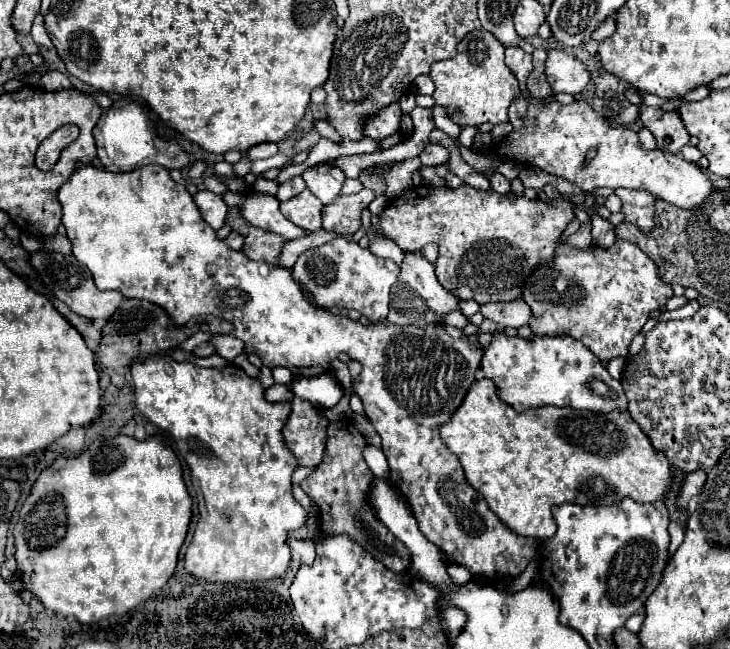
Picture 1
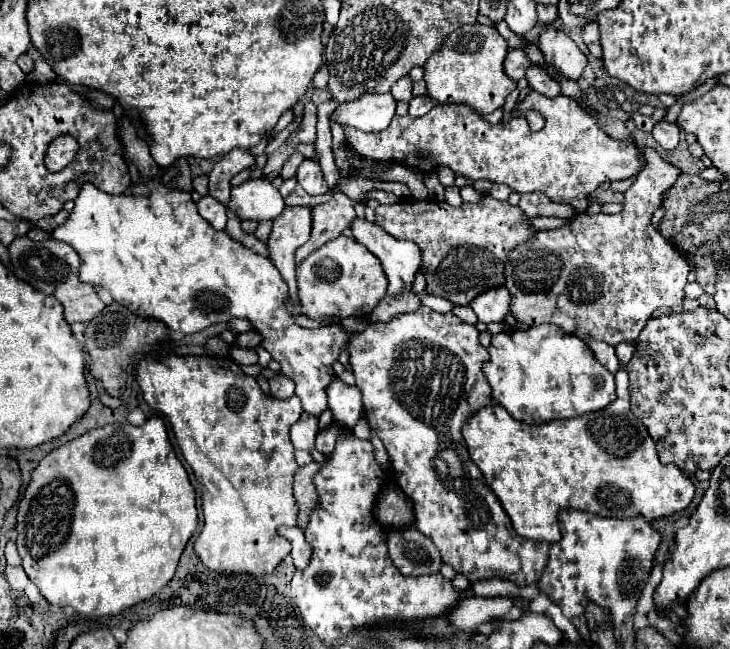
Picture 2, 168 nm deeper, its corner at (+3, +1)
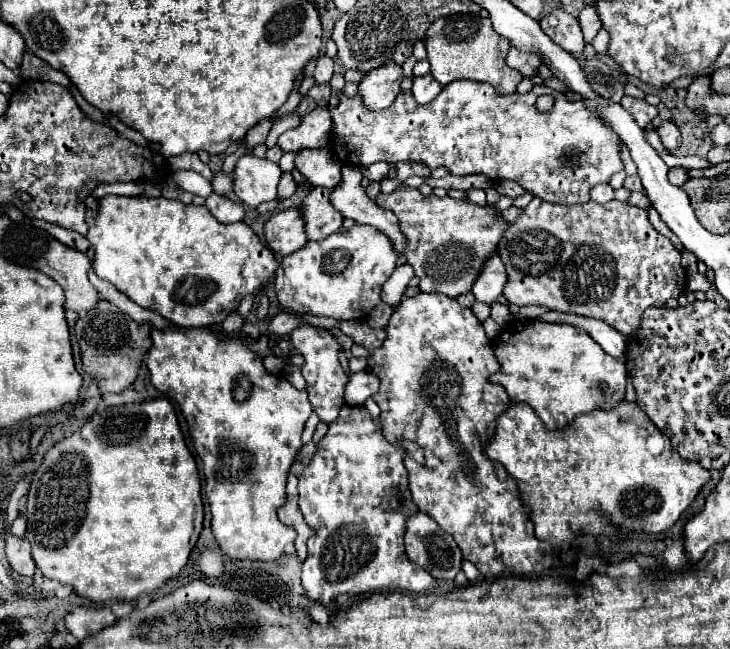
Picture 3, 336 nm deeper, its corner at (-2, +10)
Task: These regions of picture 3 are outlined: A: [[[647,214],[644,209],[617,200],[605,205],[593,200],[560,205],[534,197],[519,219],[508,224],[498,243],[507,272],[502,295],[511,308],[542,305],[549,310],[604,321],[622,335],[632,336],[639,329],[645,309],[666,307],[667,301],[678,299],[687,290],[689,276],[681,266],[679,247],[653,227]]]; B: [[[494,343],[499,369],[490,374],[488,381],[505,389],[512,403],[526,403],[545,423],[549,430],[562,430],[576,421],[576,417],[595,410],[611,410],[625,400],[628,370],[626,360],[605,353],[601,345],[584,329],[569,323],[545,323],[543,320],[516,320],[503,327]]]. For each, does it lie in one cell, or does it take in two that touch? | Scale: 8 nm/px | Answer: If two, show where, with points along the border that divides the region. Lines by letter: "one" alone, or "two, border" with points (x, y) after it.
A: one
B: one

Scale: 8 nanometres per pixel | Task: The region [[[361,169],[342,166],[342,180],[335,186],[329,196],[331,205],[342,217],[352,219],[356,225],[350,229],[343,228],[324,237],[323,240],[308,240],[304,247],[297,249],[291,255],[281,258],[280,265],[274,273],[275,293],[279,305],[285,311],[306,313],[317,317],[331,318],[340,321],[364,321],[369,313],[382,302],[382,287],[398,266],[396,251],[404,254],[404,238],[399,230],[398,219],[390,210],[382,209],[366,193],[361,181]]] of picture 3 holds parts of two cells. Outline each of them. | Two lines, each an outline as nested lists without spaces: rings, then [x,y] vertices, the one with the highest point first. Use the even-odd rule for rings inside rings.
[[[342,166],[342,180],[339,185],[335,186],[331,191],[329,196],[331,205],[334,209],[341,214],[342,217],[352,219],[355,224],[361,225],[372,225],[376,227],[391,240],[392,244],[395,246],[396,251],[404,254],[404,238],[402,238],[402,233],[399,230],[398,219],[390,210],[382,209],[374,202],[366,193],[361,181],[363,175],[361,175],[361,169],[350,166]]]
[[[353,225],[350,229],[343,228],[335,233],[329,235],[329,237],[324,237],[323,240],[311,241],[308,240],[304,247],[297,249],[291,255],[286,255],[286,257],[281,258],[280,265],[274,273],[274,282],[275,282],[275,293],[279,305],[285,311],[294,311],[295,313],[306,313],[307,315],[313,315],[317,317],[326,317],[331,318],[331,320],[340,321],[364,321],[367,319],[369,313],[382,302],[382,287],[388,279],[391,278],[391,274],[395,272],[395,268],[398,266],[398,258],[395,251],[393,251],[391,240],[377,229],[372,227],[372,225]]]

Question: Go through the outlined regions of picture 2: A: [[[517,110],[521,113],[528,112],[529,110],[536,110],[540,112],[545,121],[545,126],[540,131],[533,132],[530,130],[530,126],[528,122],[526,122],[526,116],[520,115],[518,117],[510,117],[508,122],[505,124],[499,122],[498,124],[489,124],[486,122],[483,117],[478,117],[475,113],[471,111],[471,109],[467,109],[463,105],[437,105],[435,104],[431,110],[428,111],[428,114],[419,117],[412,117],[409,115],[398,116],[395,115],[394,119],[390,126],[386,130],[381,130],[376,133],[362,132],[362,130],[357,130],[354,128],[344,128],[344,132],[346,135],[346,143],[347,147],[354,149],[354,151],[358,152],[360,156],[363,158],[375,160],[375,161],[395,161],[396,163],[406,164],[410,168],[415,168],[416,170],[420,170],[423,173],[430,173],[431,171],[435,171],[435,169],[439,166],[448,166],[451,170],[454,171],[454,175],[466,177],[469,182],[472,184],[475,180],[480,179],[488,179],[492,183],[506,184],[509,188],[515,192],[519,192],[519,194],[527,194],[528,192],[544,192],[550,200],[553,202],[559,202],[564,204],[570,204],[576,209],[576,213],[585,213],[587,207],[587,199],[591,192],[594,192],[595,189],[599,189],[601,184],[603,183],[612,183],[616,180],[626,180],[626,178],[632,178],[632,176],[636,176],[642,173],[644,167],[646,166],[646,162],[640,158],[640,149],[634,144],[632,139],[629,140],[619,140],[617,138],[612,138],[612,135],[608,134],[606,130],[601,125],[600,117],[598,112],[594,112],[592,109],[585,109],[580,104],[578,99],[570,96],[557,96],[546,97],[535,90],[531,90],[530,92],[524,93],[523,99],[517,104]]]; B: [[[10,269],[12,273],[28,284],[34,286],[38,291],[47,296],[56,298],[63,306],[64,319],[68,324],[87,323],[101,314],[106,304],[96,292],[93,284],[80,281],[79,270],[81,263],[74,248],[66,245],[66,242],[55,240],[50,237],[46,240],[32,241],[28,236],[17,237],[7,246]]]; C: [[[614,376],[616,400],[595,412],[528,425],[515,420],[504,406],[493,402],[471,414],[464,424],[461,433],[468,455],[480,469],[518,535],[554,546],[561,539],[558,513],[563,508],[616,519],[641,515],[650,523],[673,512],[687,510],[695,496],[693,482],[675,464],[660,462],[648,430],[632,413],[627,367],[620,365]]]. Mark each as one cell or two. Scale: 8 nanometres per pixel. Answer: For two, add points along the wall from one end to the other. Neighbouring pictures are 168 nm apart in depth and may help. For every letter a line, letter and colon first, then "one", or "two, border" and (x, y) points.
A: one
B: one
C: one

